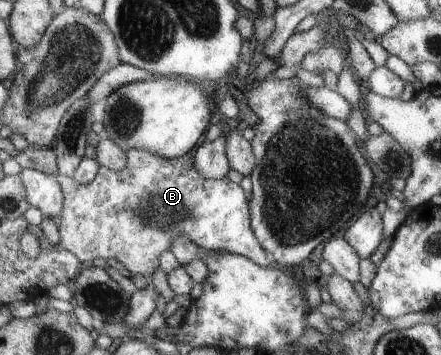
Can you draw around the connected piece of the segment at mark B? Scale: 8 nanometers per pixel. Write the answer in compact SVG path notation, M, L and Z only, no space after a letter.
M131 148L125 152L125 166L121 170L101 167L92 182L79 184L56 176L61 184L63 209L56 220L60 233L61 249L69 250L81 262L93 262L96 258L114 258L121 262L131 275L149 277L159 268L163 252L171 250L175 238L189 238L199 248L210 252L229 252L255 262L263 268L271 267L271 257L259 245L250 226L249 199L240 184L226 178L205 178L194 166L194 154L181 158L163 158L147 148Z

